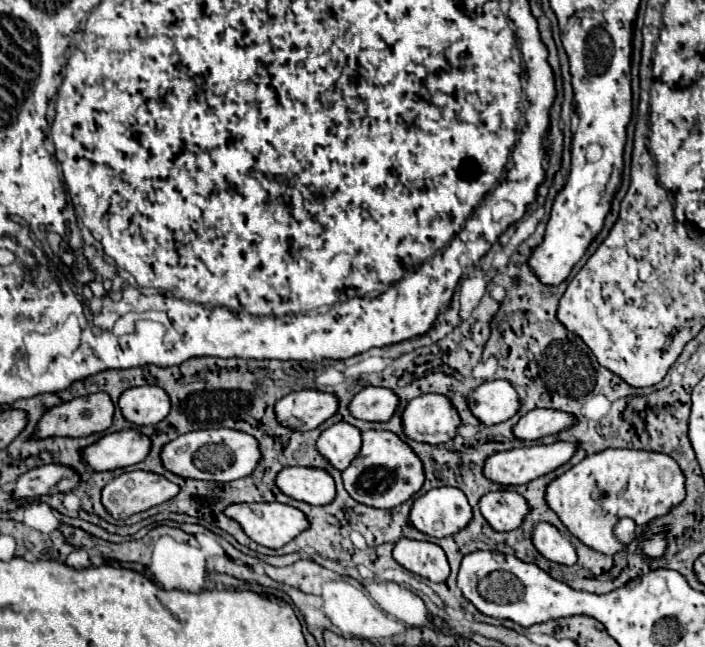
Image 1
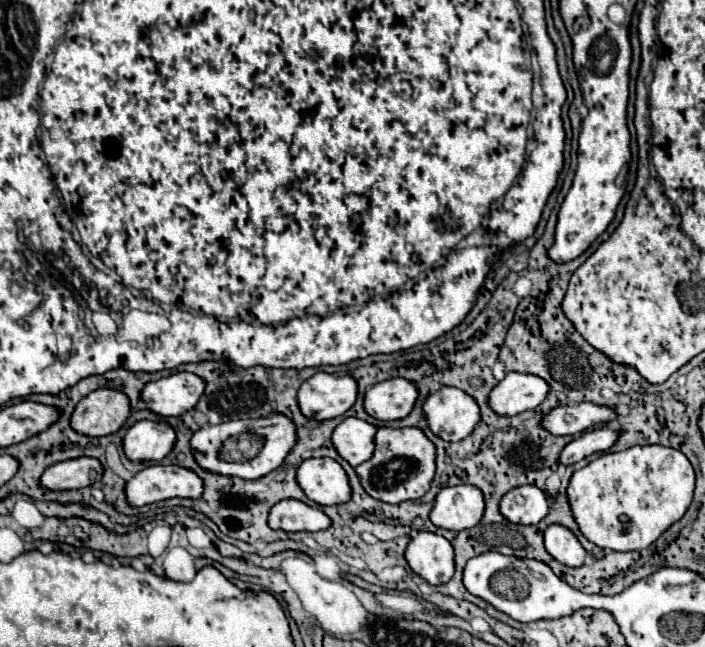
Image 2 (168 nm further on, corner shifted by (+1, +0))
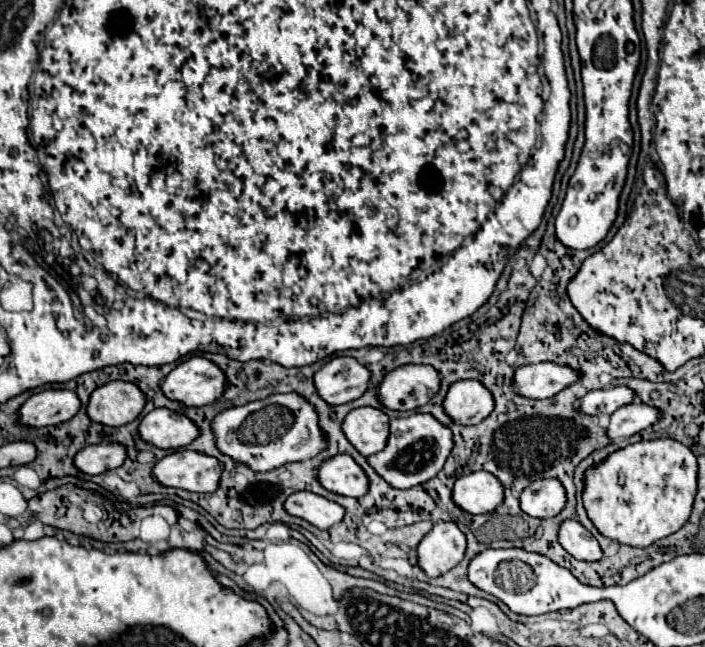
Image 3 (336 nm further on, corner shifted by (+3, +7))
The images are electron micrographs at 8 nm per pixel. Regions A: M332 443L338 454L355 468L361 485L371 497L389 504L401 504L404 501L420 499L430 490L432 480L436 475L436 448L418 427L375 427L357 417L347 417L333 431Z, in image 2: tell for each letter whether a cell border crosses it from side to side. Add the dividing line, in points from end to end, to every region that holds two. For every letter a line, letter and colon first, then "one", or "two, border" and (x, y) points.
A: two, border (378, 428), (374, 435), (374, 450), (372, 454), (354, 467)

